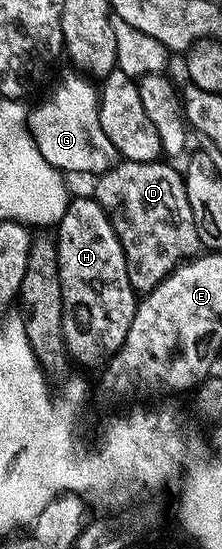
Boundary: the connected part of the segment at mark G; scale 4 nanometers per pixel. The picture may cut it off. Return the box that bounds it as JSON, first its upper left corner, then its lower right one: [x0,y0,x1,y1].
[28,67,118,175]

